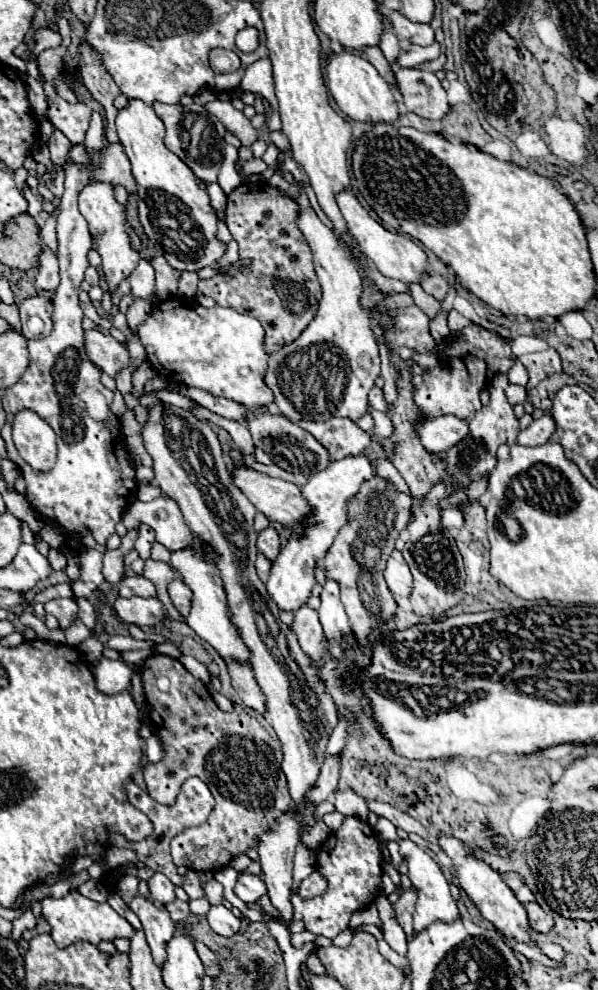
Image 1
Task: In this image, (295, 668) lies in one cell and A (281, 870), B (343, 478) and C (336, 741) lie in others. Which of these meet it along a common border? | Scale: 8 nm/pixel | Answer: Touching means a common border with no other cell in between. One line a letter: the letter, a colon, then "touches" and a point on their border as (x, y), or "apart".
A: touches (299, 820)
B: touches (271, 598)
C: touches (329, 738)

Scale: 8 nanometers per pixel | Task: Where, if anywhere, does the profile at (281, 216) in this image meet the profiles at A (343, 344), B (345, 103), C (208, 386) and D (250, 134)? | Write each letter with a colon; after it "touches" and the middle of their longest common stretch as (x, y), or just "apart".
A: touches (315, 273)
B: apart
C: touches (253, 317)
D: apart

